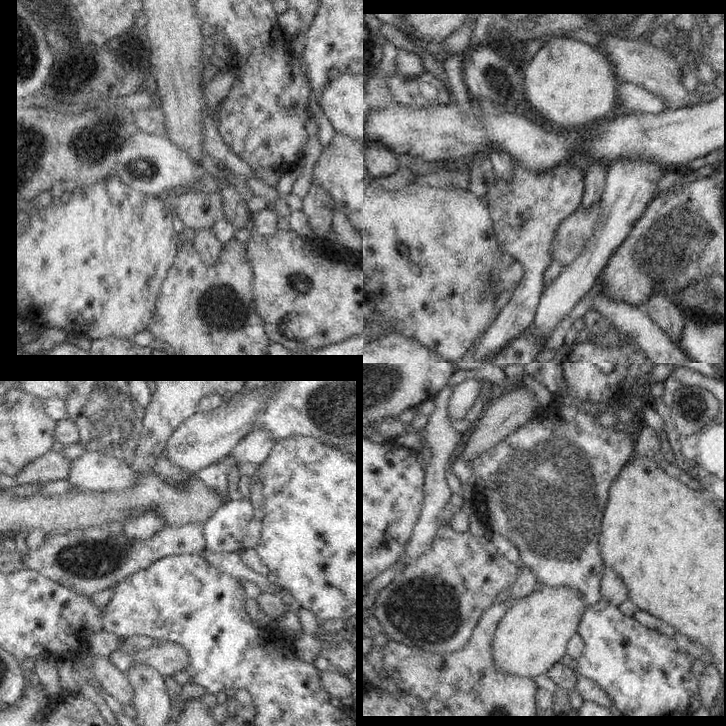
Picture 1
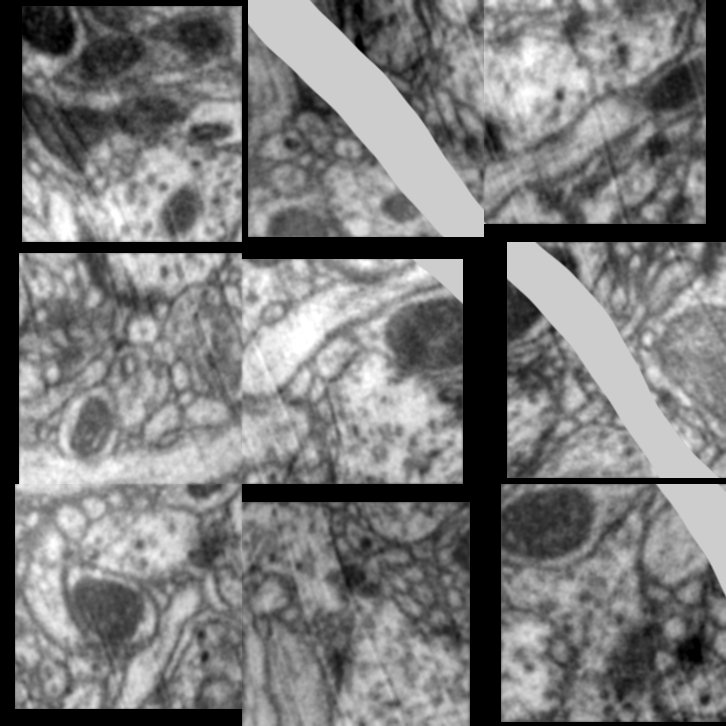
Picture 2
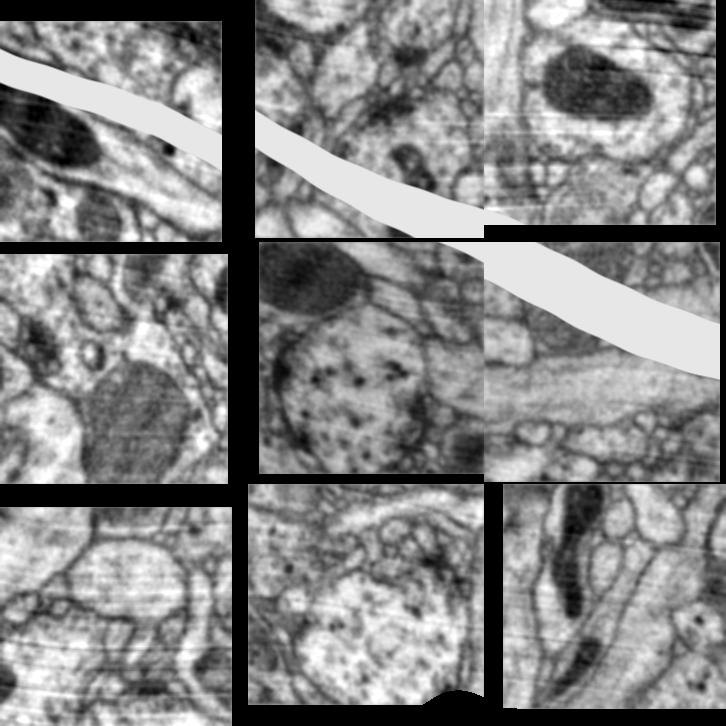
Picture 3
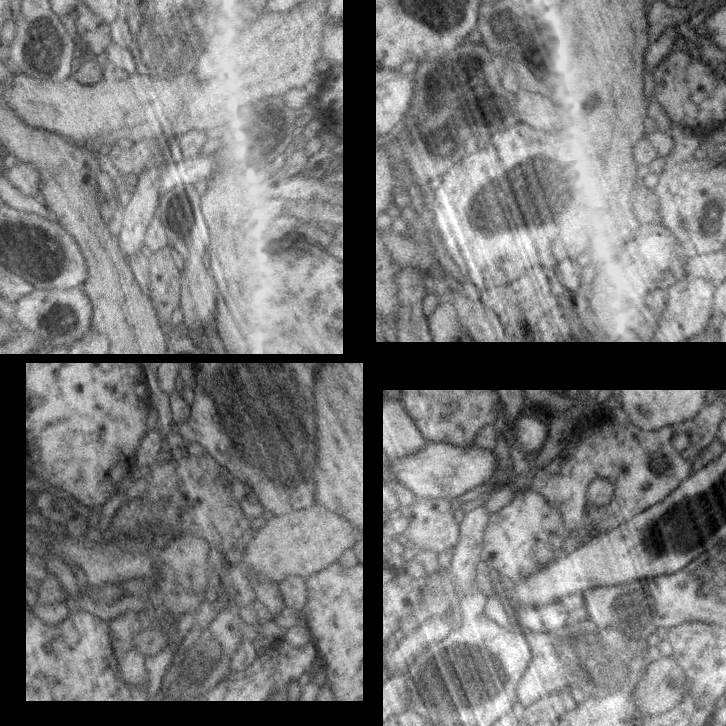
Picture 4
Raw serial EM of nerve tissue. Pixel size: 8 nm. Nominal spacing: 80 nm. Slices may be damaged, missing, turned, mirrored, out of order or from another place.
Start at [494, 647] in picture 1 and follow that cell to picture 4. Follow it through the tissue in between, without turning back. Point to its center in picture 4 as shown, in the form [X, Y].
[304, 543]

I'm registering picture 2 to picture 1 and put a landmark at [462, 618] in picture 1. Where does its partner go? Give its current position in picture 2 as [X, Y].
[593, 523]

